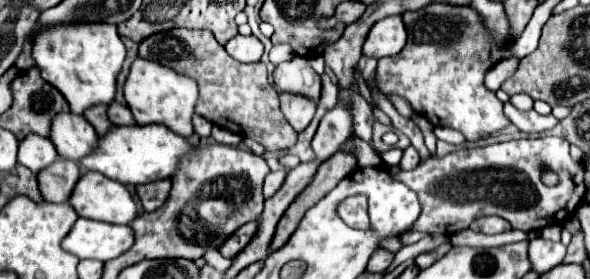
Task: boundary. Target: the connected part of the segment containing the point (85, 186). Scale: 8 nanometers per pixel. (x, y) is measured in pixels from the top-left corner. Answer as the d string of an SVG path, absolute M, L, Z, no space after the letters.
M95 171L81 175L69 203L77 215L113 225L129 225L137 217L137 205L127 187Z

